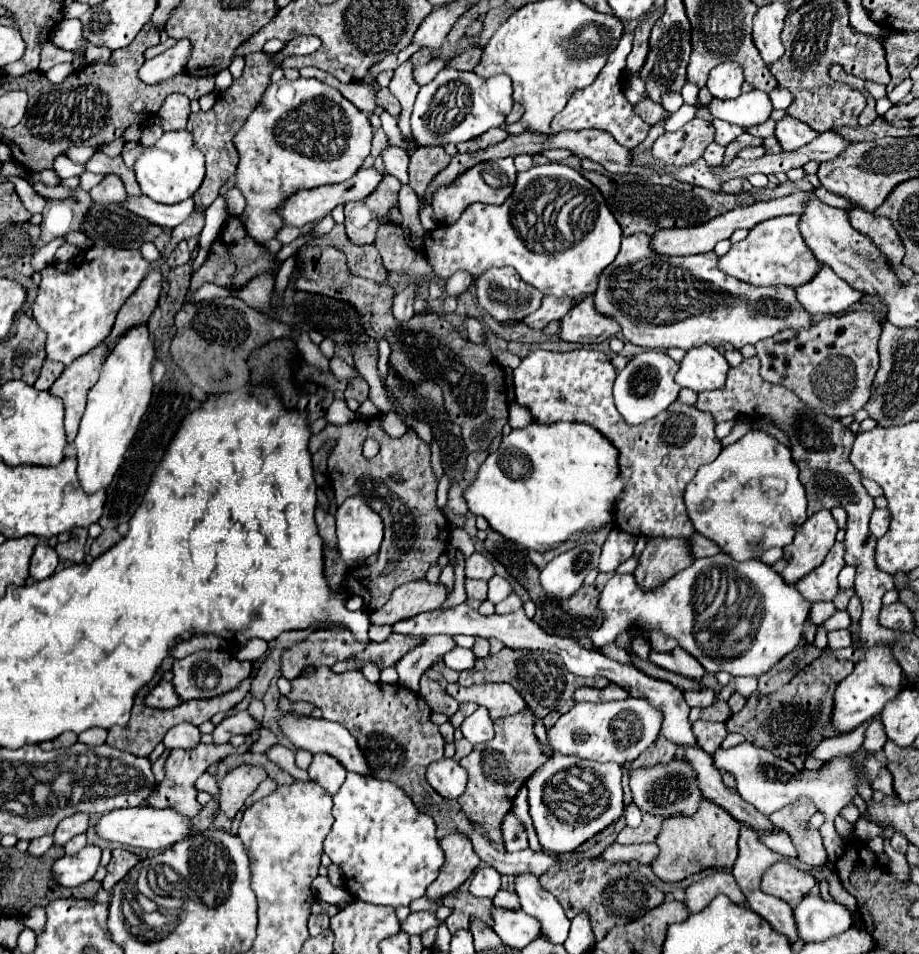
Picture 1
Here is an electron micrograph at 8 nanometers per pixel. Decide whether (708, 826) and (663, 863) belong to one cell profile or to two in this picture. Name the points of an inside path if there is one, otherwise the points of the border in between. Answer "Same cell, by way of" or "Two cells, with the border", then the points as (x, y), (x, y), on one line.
Same cell, by way of (681, 837)

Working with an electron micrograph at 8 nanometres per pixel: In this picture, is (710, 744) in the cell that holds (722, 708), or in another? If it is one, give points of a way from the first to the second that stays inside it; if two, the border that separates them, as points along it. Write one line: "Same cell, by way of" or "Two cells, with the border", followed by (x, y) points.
Two cells, with the border (692, 723), (697, 722), (698, 720), (726, 723)

